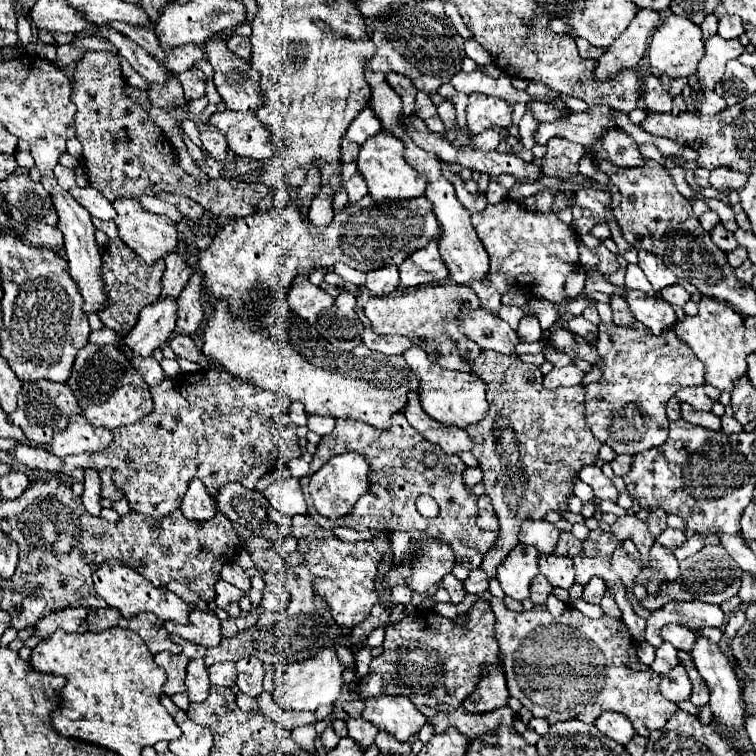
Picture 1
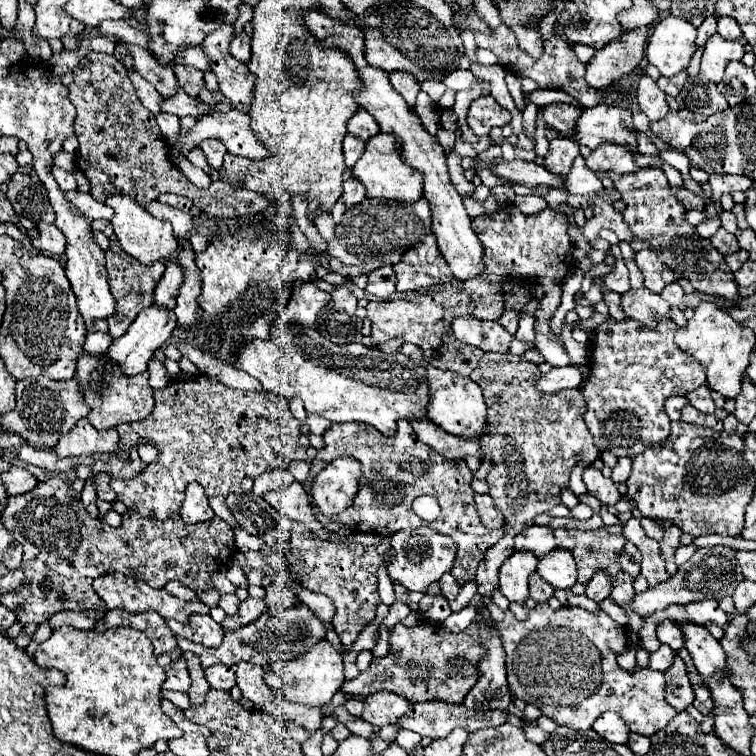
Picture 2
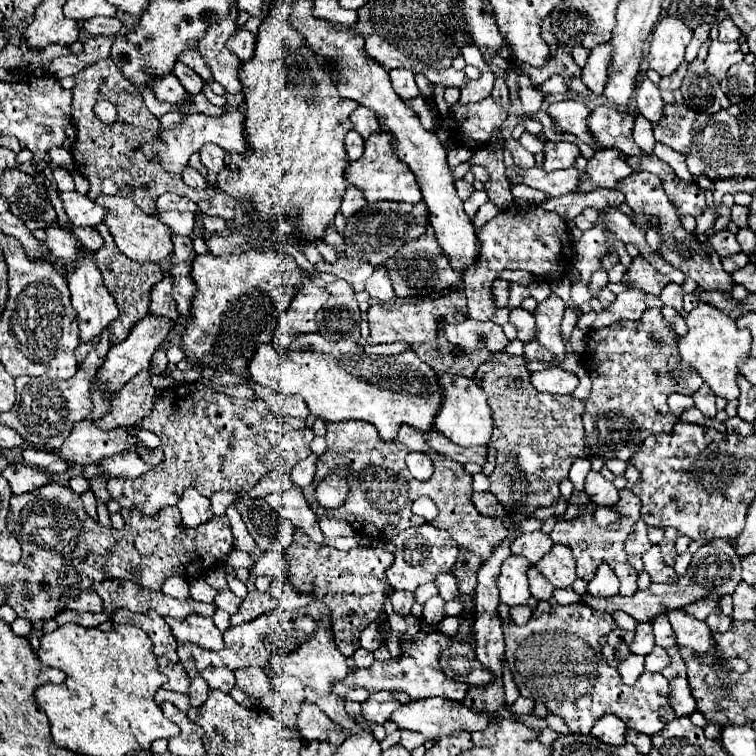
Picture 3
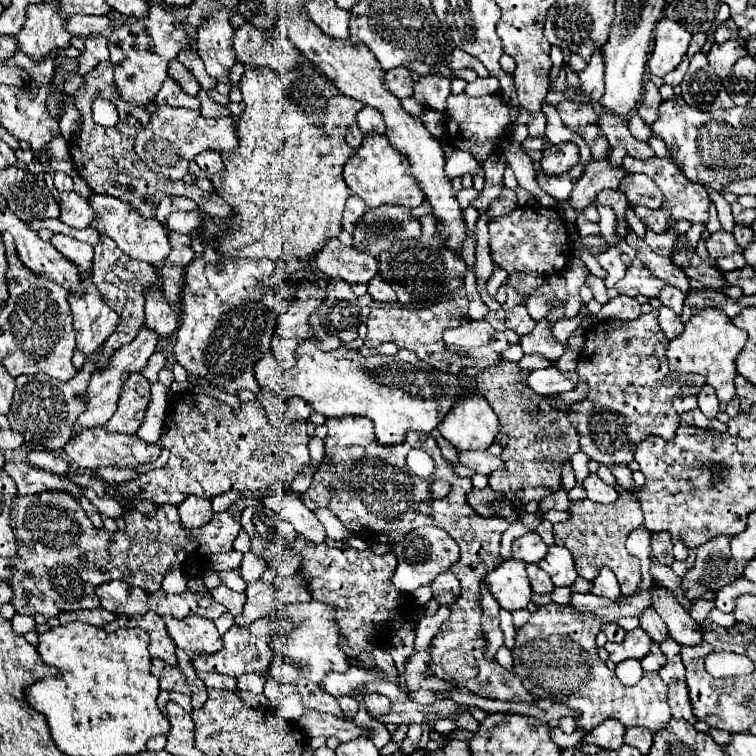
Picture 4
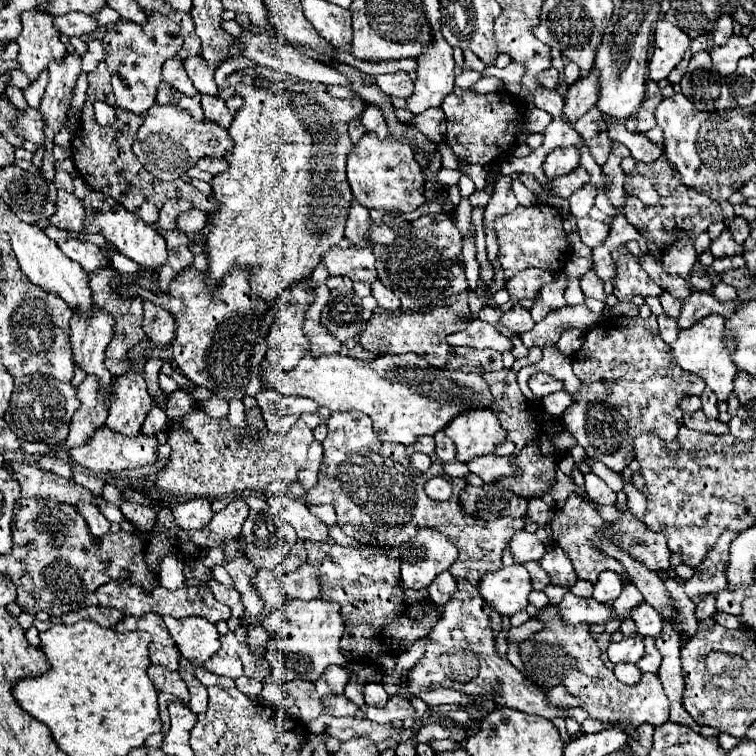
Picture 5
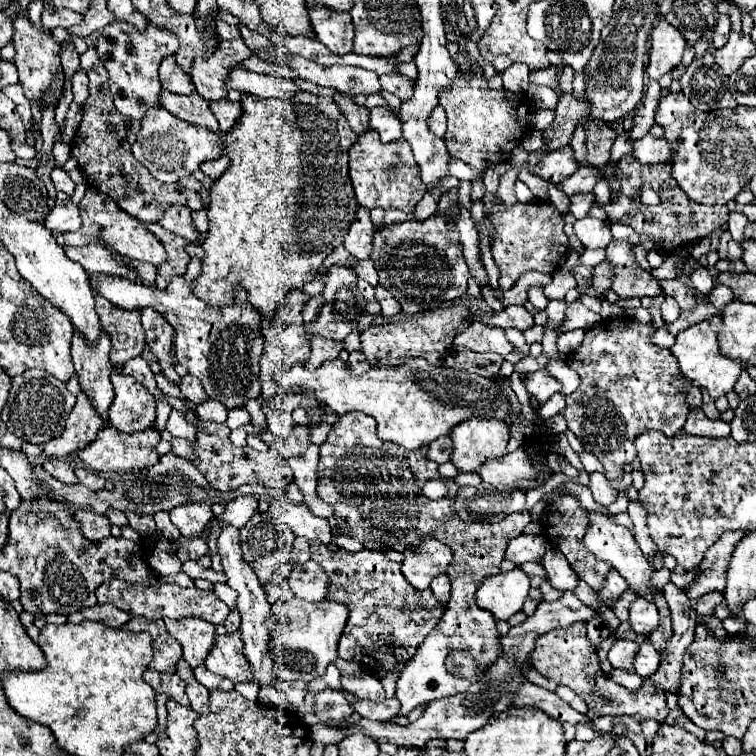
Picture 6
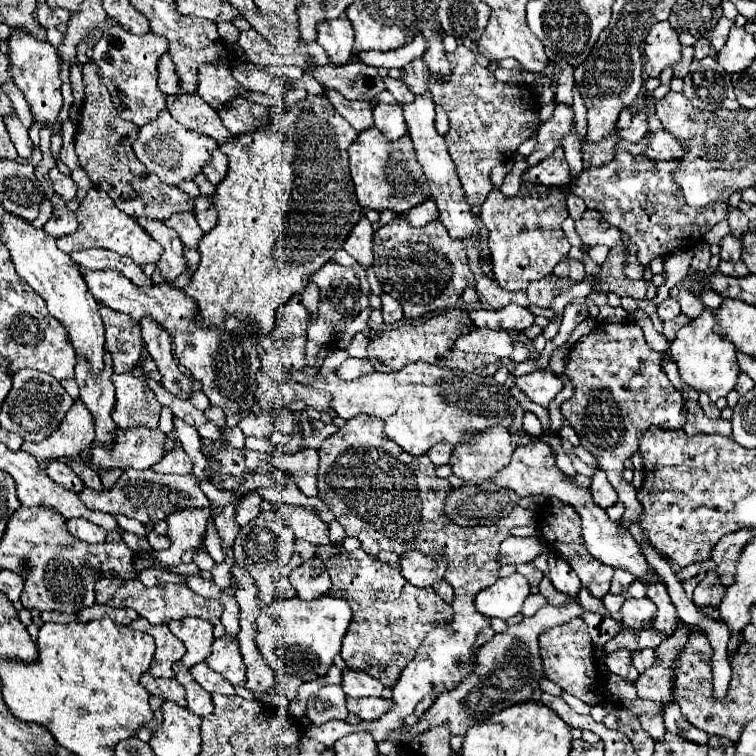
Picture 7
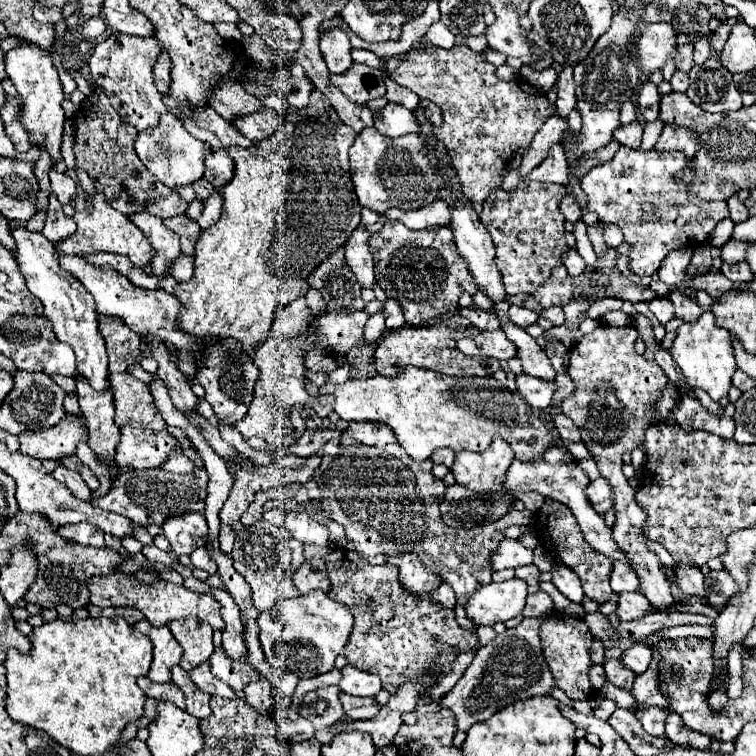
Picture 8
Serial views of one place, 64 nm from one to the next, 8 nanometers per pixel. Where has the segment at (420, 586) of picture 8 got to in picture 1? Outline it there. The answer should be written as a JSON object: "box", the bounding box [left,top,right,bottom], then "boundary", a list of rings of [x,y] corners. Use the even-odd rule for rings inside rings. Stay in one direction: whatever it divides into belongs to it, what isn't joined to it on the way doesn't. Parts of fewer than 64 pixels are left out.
{"box":[390,532,454,592],"boundary":[[[392,532],[390,546],[396,564],[412,562],[414,574],[408,578],[408,586],[414,592],[434,590],[454,568],[452,550],[446,544],[436,544],[426,532]]]}

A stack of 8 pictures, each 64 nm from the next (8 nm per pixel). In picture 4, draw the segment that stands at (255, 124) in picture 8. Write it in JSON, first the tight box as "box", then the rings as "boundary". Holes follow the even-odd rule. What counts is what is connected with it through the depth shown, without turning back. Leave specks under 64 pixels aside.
{"box":[198,90,228,118],"boundary":[[[204,90],[198,92],[198,100],[200,100],[200,114],[204,118],[218,118],[218,116],[228,116],[228,108],[216,104]]]}

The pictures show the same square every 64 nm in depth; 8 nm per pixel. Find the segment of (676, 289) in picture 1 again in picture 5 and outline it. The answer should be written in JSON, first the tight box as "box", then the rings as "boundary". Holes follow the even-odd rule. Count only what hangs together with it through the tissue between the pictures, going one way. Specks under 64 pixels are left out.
{"box":[660,292,682,318],"boundary":[[[662,292],[662,294],[660,294],[660,302],[662,302],[666,314],[670,314],[670,316],[674,316],[674,318],[680,316],[680,306],[682,306],[682,300],[680,300],[680,298],[672,296],[670,292]]]}

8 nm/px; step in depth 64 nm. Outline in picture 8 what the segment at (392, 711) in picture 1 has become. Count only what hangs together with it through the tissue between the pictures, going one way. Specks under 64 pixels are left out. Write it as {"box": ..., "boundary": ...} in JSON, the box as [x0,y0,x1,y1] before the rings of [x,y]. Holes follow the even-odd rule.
{"box":[340,666,382,696],"boundary":[[[344,666],[340,688],[352,696],[376,696],[382,690],[382,684],[376,674],[358,670],[354,666]]]}

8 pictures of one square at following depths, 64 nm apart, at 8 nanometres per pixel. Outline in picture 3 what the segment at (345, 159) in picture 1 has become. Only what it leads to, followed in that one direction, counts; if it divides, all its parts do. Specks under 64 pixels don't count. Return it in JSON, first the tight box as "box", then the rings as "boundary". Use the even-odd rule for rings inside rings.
{"box":[346,130,364,160],"boundary":[[[350,130],[346,134],[346,154],[348,154],[348,160],[358,160],[362,156],[362,150],[364,150],[364,140],[360,134],[356,134],[354,130]]]}

